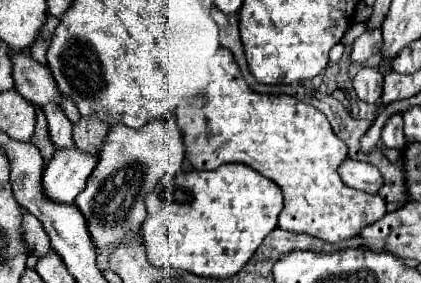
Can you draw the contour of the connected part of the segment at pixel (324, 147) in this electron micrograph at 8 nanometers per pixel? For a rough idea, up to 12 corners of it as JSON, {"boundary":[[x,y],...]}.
{"boundary":[[230,50],[178,104],[196,170],[280,186],[278,228],[336,244],[386,214],[348,148],[292,96],[252,92]]}

